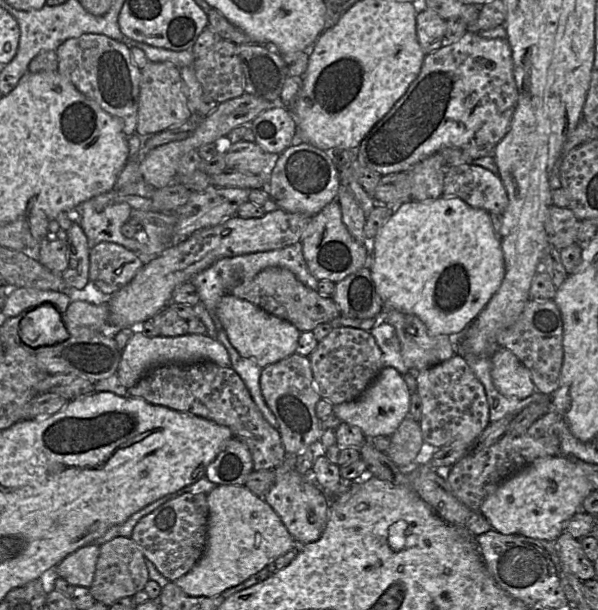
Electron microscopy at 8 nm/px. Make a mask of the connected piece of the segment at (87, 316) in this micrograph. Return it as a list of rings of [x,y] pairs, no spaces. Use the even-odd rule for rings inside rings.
[[[74,299],[62,317],[76,326],[84,326],[113,335],[112,329],[109,327],[108,302],[95,305],[90,302]]]

